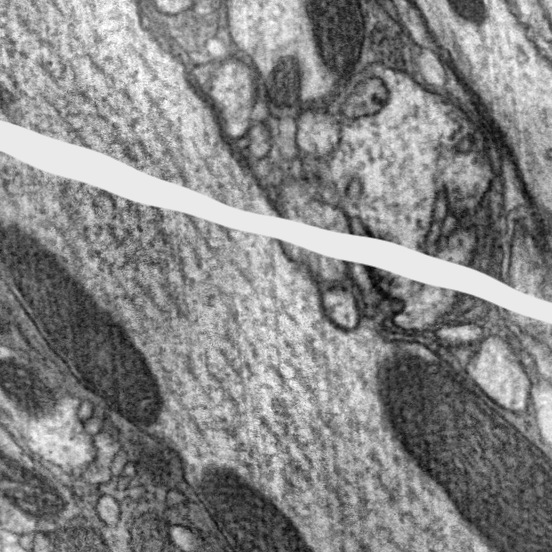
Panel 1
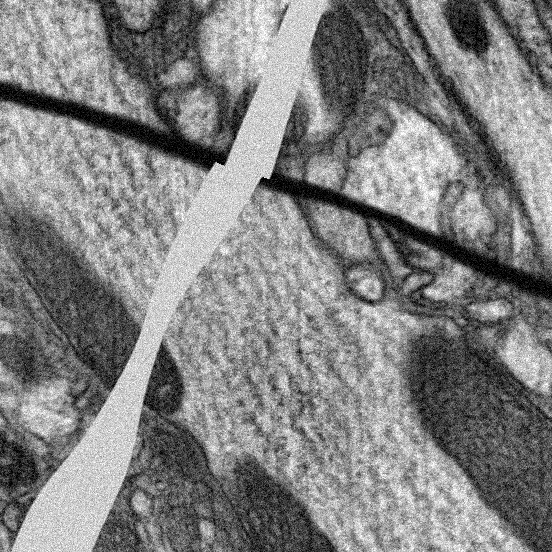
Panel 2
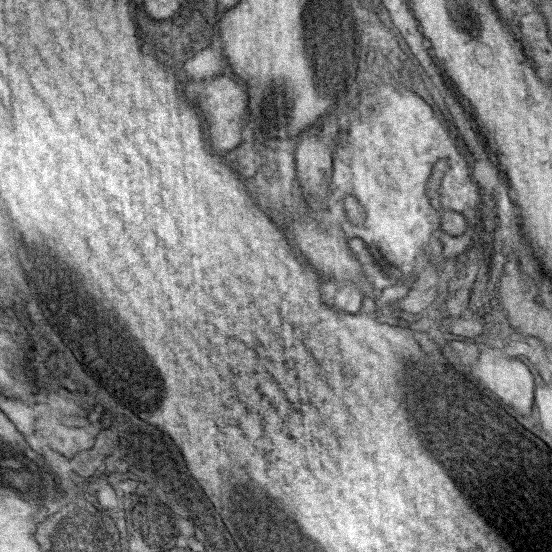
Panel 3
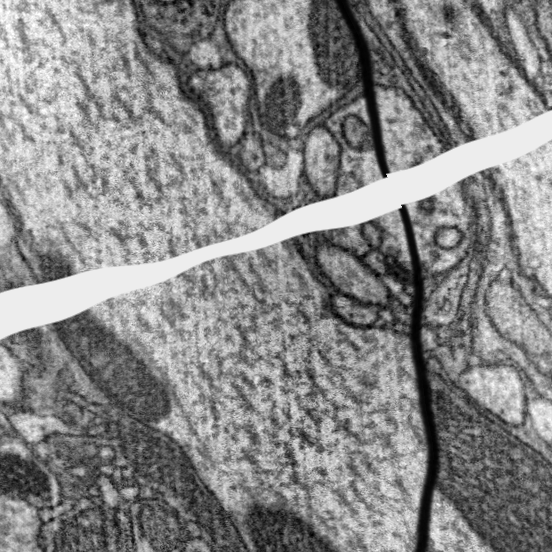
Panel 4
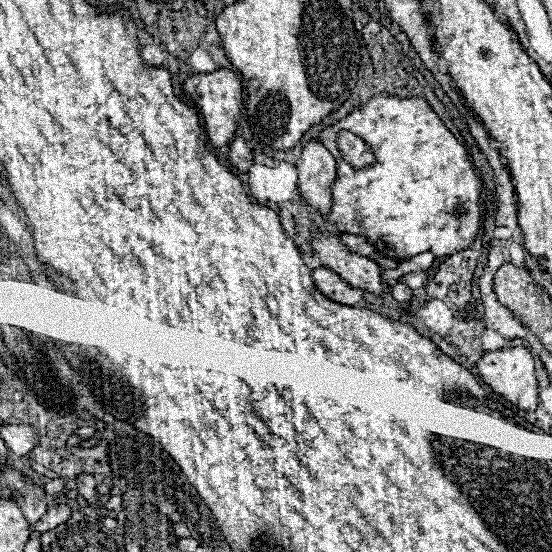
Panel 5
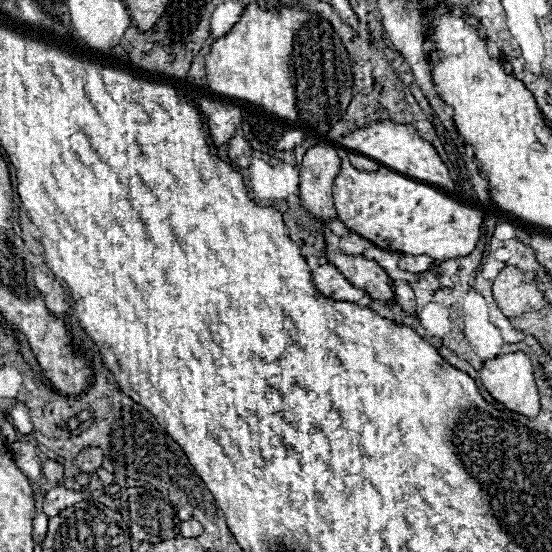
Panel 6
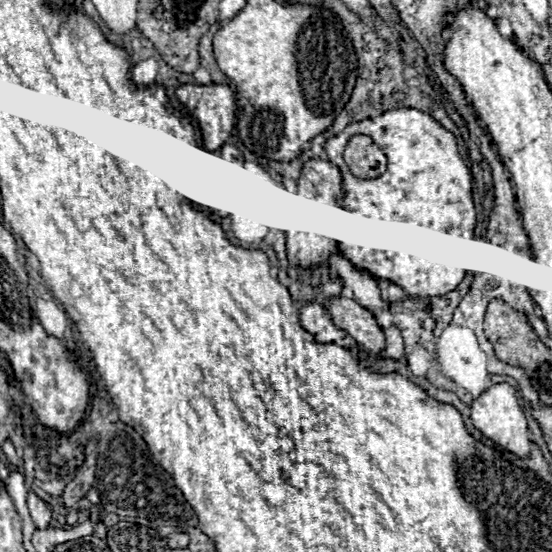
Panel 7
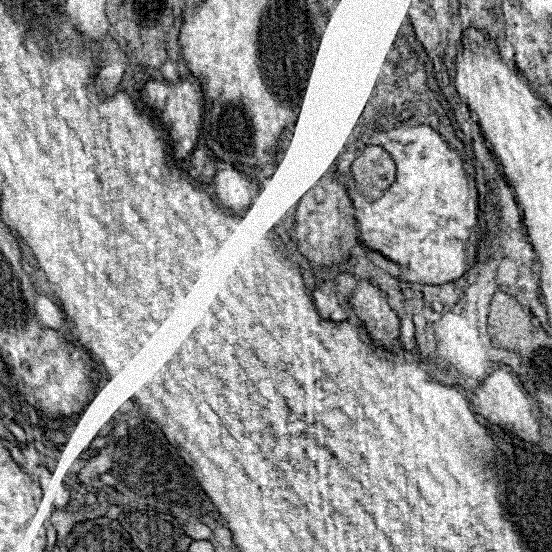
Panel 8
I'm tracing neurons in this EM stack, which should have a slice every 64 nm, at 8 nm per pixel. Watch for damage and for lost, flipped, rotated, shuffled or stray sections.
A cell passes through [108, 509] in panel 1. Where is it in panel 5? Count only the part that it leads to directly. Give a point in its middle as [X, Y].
[86, 482]

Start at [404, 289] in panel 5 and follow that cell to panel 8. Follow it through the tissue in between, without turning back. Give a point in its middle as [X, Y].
[407, 328]

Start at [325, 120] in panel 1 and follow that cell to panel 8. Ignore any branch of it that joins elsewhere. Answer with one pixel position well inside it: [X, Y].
[324, 230]

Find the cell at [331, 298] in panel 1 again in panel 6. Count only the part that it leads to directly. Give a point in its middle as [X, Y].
[328, 280]

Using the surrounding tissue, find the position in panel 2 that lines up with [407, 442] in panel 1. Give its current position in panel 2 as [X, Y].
[427, 420]

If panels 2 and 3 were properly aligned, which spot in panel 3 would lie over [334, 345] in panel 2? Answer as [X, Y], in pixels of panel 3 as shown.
[320, 355]

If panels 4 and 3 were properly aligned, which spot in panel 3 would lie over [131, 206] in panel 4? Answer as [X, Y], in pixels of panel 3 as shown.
[126, 214]

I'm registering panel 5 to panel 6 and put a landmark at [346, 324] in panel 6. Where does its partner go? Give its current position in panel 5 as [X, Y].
[342, 328]

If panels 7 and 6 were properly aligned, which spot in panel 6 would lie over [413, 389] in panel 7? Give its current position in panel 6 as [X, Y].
[425, 354]

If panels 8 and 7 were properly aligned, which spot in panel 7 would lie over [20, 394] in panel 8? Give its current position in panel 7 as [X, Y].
[18, 409]

